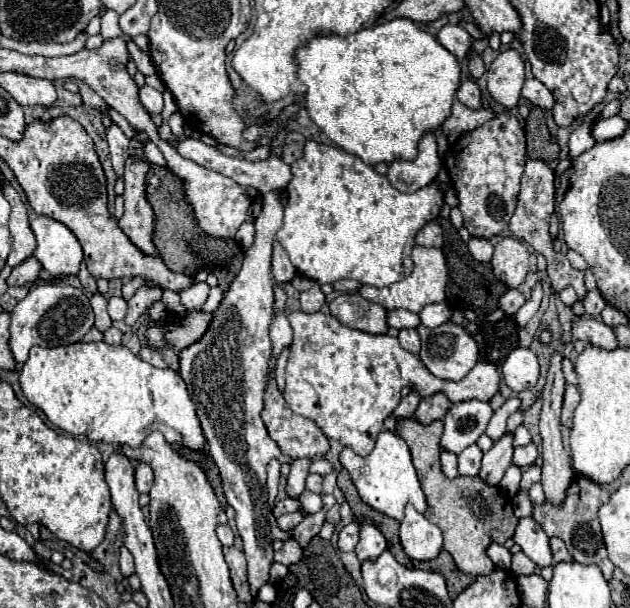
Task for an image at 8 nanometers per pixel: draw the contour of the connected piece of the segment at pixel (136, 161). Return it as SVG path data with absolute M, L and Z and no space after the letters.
M129 156L127 158L127 162L125 162L125 174L123 174L123 180L125 180L125 192L123 192L125 212L119 218L119 228L145 254L157 254L155 244L151 240L151 236L153 236L153 208L149 206L149 202L145 198L145 178L147 178L149 170L151 170L151 164L149 164L149 160L145 156Z

